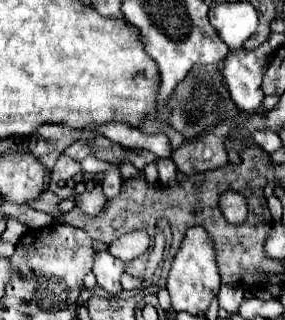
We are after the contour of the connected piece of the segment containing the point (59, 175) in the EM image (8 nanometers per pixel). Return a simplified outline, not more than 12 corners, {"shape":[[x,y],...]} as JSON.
{"shape":[[69,156],[57,160],[53,180],[69,180],[81,172]]}

